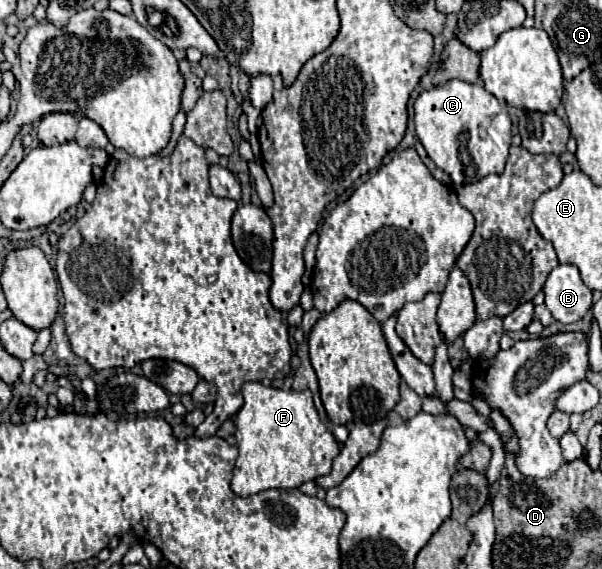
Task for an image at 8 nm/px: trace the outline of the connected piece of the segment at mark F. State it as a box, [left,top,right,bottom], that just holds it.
[232,382,340,496]

